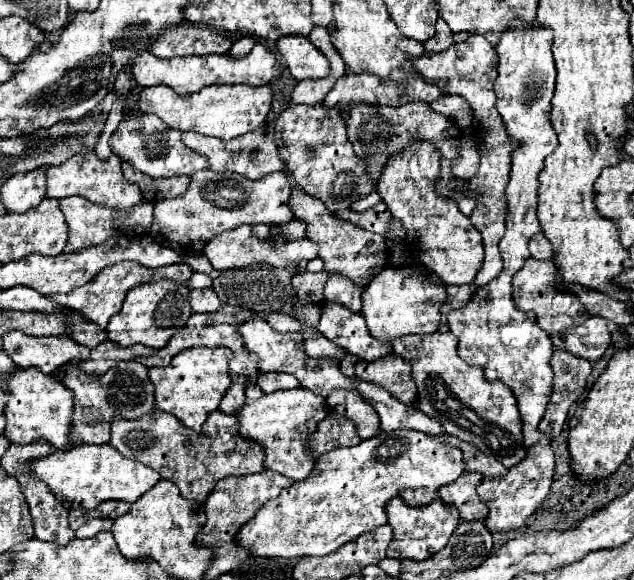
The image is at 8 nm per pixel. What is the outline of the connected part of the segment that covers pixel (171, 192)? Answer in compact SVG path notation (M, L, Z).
M122 163L122 173L130 183L136 183L140 187L144 199L150 201L150 203L180 197L188 189L188 183L190 183L188 175L152 179L150 175L142 175L140 171L136 171L130 163Z

